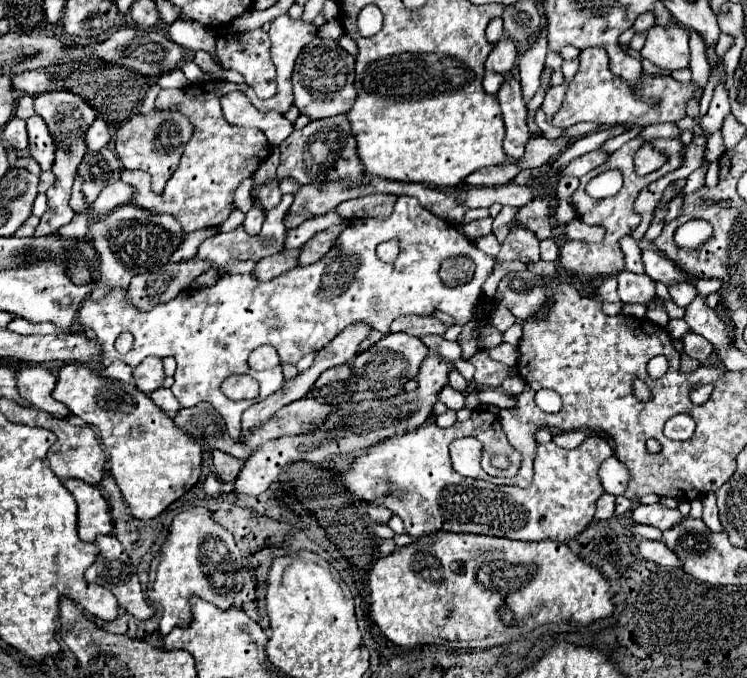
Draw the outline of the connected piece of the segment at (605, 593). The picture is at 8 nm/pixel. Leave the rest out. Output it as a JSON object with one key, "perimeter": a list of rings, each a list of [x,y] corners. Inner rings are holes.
{"perimeter":[[[434,532],[416,538],[412,544],[378,558],[370,568],[370,608],[372,620],[398,646],[438,644],[444,648],[484,648],[484,644],[508,644],[528,636],[542,622],[578,622],[590,624],[612,614],[610,584],[598,568],[584,564],[562,542],[518,542],[480,534]]]}

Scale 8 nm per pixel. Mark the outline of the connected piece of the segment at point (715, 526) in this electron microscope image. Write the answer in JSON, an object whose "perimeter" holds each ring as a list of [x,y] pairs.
{"perimeter":[[[714,492],[712,494],[706,494],[702,498],[702,504],[704,504],[704,512],[702,512],[702,522],[714,530],[714,532],[722,532],[722,524],[718,520],[718,508],[716,508],[716,500],[714,500]]]}

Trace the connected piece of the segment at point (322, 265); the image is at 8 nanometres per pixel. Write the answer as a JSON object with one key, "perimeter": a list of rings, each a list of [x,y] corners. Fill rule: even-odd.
{"perimeter":[[[398,196],[392,214],[386,220],[368,220],[368,218],[352,220],[348,224],[348,228],[340,234],[340,240],[336,242],[332,252],[328,252],[314,266],[294,268],[274,280],[268,280],[268,282],[254,280],[254,274],[224,274],[222,278],[218,278],[218,282],[214,286],[182,292],[174,300],[154,306],[150,312],[138,312],[132,304],[128,304],[126,290],[114,290],[108,298],[104,298],[100,302],[86,300],[82,304],[80,328],[92,328],[96,332],[98,346],[102,348],[102,358],[98,362],[100,366],[110,366],[114,360],[122,360],[128,366],[136,368],[142,362],[142,358],[146,358],[146,356],[174,356],[178,368],[176,368],[176,376],[174,376],[174,386],[170,390],[174,392],[178,402],[182,406],[196,406],[202,400],[210,402],[222,414],[228,434],[232,438],[238,438],[242,412],[248,406],[262,402],[264,398],[274,394],[274,390],[282,388],[282,372],[280,372],[282,366],[278,366],[274,370],[264,370],[264,372],[256,372],[256,370],[248,368],[246,360],[254,348],[258,348],[262,344],[270,344],[276,348],[282,364],[296,364],[302,356],[322,350],[346,326],[350,326],[358,320],[364,320],[374,330],[382,330],[386,334],[392,320],[396,320],[402,314],[428,316],[434,310],[440,310],[440,312],[450,314],[456,324],[466,324],[472,318],[472,308],[478,304],[478,298],[482,298],[482,284],[492,274],[492,268],[494,268],[492,256],[480,252],[474,246],[474,242],[470,242],[466,236],[462,236],[450,222],[440,220],[438,216],[430,214],[426,208],[422,208],[418,204],[416,198]],[[392,238],[400,242],[400,254],[394,264],[384,264],[376,258],[376,246],[380,242],[392,240]],[[454,256],[472,258],[476,264],[476,272],[470,282],[450,290],[444,282],[440,282],[438,270],[446,258],[454,258]],[[122,332],[130,332],[134,336],[134,346],[126,354],[120,354],[114,348],[114,340]],[[230,374],[252,376],[260,384],[260,396],[256,400],[246,400],[246,402],[228,400],[224,394],[220,394],[220,384]]]}

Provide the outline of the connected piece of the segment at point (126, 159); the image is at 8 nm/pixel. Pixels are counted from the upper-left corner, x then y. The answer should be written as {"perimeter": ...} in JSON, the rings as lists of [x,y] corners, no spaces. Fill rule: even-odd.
{"perimeter":[[[152,110],[146,116],[134,114],[130,120],[126,120],[116,132],[114,146],[116,146],[116,152],[118,152],[124,168],[132,168],[132,170],[138,168],[138,170],[150,172],[152,190],[162,192],[164,184],[176,170],[180,156],[182,156],[182,148],[172,148],[172,146],[186,144],[190,140],[190,134],[192,134],[192,124],[186,118],[182,118],[180,112],[168,110],[168,112],[158,114],[156,110]]]}

